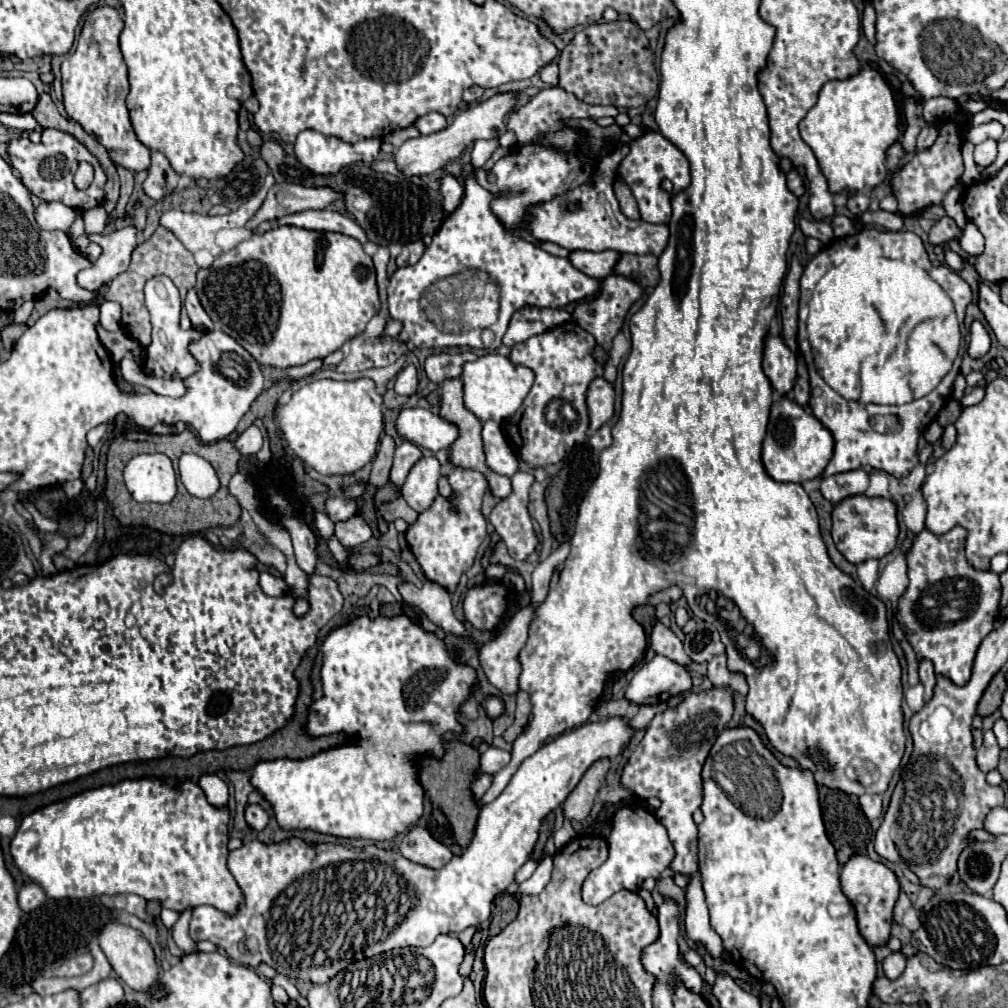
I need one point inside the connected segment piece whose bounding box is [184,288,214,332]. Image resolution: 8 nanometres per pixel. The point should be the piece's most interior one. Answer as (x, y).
(201, 321)

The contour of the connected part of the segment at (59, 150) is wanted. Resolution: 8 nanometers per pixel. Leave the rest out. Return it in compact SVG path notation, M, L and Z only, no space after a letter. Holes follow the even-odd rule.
M44 130L42 132L42 140L38 144L32 144L30 138L20 136L14 138L8 144L8 154L10 154L10 164L12 168L16 168L20 172L20 180L24 182L24 186L38 198L46 200L46 202L62 202L66 206L72 208L80 208L80 210L90 210L94 206L100 206L104 202L104 186L106 186L106 174L98 162L98 158L84 146L80 144L74 136L64 134L60 130ZM78 162L90 162L94 166L94 182L88 190L78 190L72 184L74 172Z

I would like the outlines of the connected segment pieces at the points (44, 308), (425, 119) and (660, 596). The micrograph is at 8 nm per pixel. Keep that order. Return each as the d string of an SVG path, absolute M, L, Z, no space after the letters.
M46 290L42 296L36 298L34 312L32 312L32 316L28 318L26 326L32 326L38 318L42 318L46 312L50 312L52 309L67 309L73 305L73 302L60 298L60 294L56 294L56 290Z
M438 112L424 114L424 116L420 116L420 118L414 122L414 126L420 130L420 134L434 134L436 130L442 130L446 124L448 124L446 118L444 118L442 114L438 114Z
M668 586L668 588L664 588L664 590L656 592L656 594L652 594L648 602L650 602L652 606L658 606L660 602L670 604L670 602L678 602L678 598L680 598L680 596L682 596L682 590L680 590L678 586Z

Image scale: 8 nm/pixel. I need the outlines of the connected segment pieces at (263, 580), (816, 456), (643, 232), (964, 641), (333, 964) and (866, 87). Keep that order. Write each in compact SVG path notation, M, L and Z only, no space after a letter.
M262 572L260 574L260 586L262 586L262 590L268 594L268 596L284 596L286 594L286 582L282 580L282 578L276 578L276 576L272 576L272 574L268 574L268 572Z
M786 396L778 398L770 410L768 432L762 444L762 462L770 478L776 482L808 482L822 476L830 456L834 440L832 434L802 406L788 400Z
M622 134L618 148L600 160L596 174L590 182L566 190L564 194L552 198L552 202L540 202L540 206L532 206L528 210L528 226L526 232L536 240L550 240L560 244L566 250L618 250L630 254L654 254L660 256L668 242L668 226L666 224L648 224L644 220L628 220L616 202L612 184L616 166L628 152L630 136Z
M956 526L948 534L940 534L940 536L924 528L916 536L914 546L906 556L910 584L898 602L898 622L904 626L902 630L910 640L910 644L914 646L918 660L922 658L932 660L936 674L950 678L958 686L964 686L970 680L976 650L980 642L994 628L994 620L996 620L998 604L1002 596L998 574L992 570L976 570L974 566L970 566L964 556L964 542L966 542L966 530L962 526Z
M608 718L604 722L586 722L570 732L560 734L540 746L536 754L526 758L516 770L504 792L490 804L482 806L474 838L462 856L454 856L444 868L432 870L406 860L400 852L384 850L374 844L366 848L348 848L344 844L308 844L302 838L286 838L278 844L252 840L228 856L228 868L236 876L246 904L234 916L220 914L212 906L198 906L192 912L190 936L194 940L210 940L220 946L236 964L256 968L260 962L272 966L278 974L300 978L312 984L326 984L340 970L360 960L360 952L370 958L404 946L430 946L438 934L460 932L468 926L480 926L492 914L494 898L502 892L516 892L514 874L530 858L538 840L544 816L560 806L576 788L582 774L600 758L614 760L630 744L636 730L624 718Z
M862 66L858 74L846 80L830 80L820 88L818 102L808 110L804 120L800 122L800 136L812 148L818 158L822 174L828 178L830 190L836 194L842 188L860 190L864 186L876 186L886 180L886 148L898 140L898 110L896 102L892 102L892 90L884 76L870 68Z

